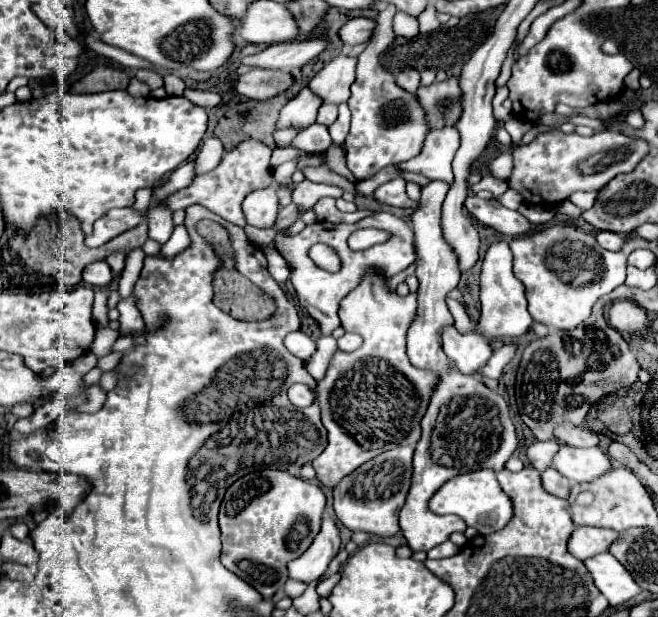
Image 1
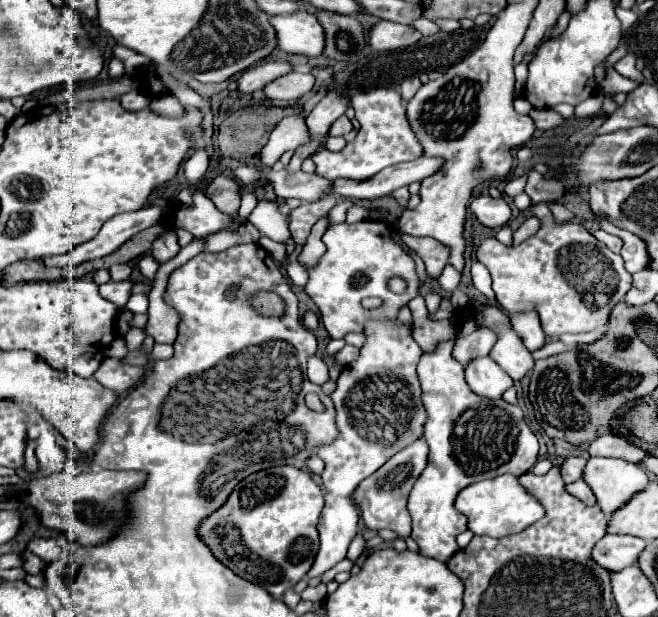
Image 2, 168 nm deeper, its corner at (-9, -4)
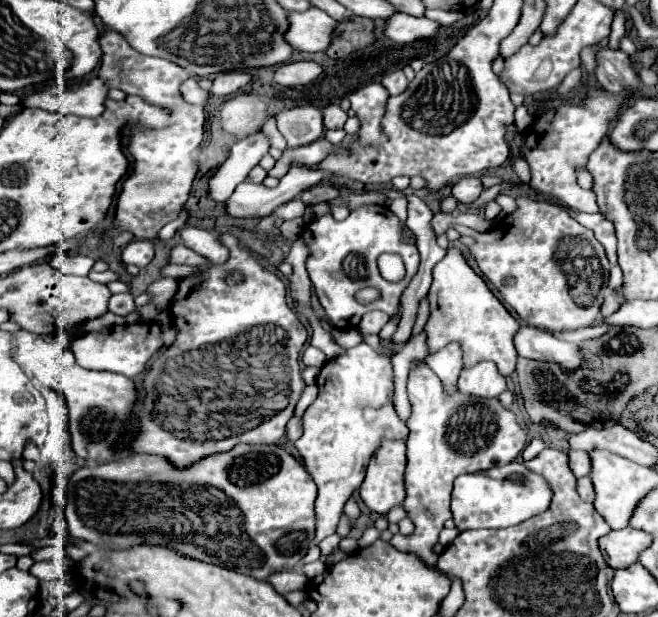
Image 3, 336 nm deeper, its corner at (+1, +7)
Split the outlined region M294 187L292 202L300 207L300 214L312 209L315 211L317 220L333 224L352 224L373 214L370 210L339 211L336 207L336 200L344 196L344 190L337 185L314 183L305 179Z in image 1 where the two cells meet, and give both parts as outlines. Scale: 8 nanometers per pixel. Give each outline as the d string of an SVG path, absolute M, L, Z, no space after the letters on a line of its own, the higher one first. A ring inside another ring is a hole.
M305 179L292 190L292 202L300 207L300 214L303 214L323 197L334 197L335 200L344 196L344 190L337 185L326 185L325 183L314 183Z
M323 197L319 199L312 208L315 211L317 220L327 221L328 223L356 223L366 217L372 215L370 210L355 210L354 212L341 212L336 207L336 200L334 197Z

